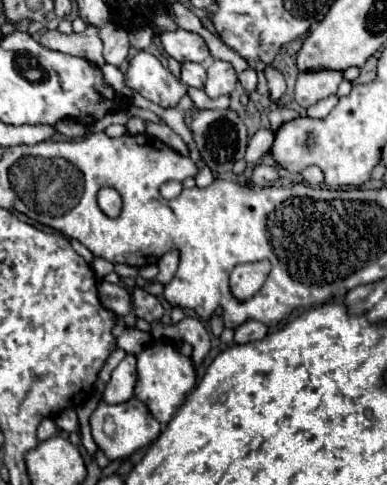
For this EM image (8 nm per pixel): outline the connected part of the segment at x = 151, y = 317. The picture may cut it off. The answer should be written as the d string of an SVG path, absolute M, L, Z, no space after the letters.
M135 288L132 291L132 300L134 312L139 319L145 319L149 323L161 319L163 307L161 307L161 303L159 303L157 297L149 295L147 291L143 291L143 288Z

